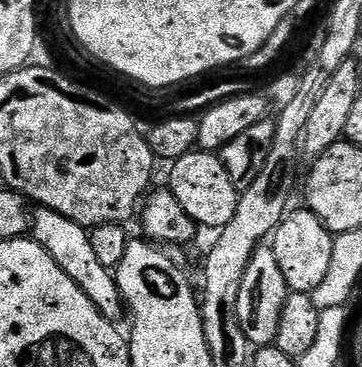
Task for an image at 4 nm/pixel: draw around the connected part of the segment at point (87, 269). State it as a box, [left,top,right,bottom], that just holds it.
[31,207,123,323]

